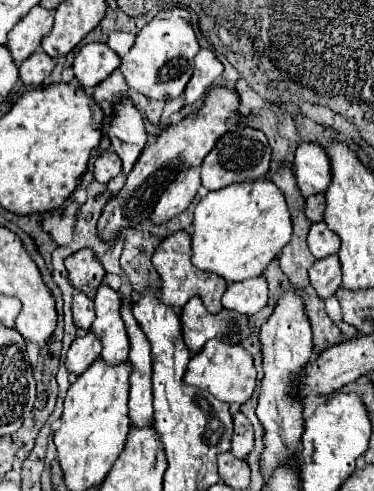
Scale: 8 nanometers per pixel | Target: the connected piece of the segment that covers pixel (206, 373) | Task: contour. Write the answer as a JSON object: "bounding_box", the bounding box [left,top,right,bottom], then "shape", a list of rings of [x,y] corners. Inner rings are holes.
{"bounding_box":[184,340,256,404],"shape":[[[208,340],[204,348],[192,356],[188,370],[184,374],[184,382],[202,390],[208,390],[212,396],[216,396],[222,402],[228,404],[244,404],[256,386],[256,370],[252,364],[250,352],[246,352],[242,346],[232,346],[232,344],[222,344],[218,340]]]}

